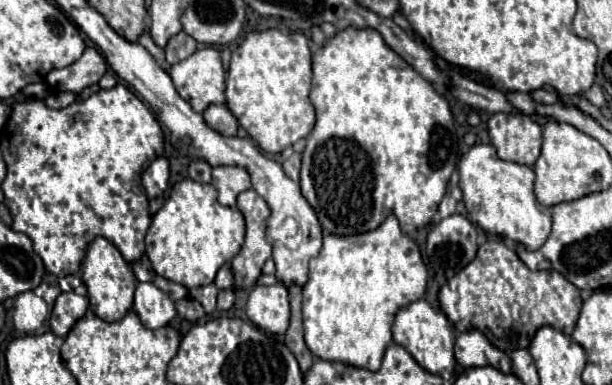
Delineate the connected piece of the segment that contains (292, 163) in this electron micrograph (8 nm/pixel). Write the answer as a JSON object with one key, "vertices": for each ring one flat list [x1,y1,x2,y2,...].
{"vertices":[[291,154,285,162,283,162,283,170,287,172,287,176,291,176,291,180,299,182,299,172,301,172,301,154]]}

